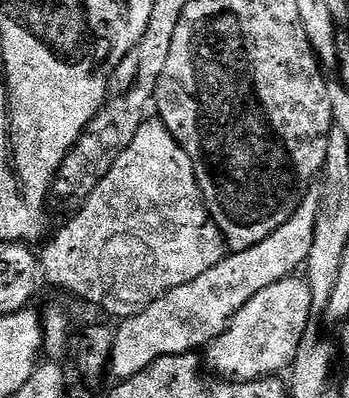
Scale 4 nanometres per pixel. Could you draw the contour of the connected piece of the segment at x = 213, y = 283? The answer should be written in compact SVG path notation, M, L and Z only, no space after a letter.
M309 196L305 198L304 203L302 203L294 214L290 216L290 220L286 220L286 224L282 224L282 228L270 232L270 236L266 236L266 240L262 240L252 248L229 253L221 262L214 264L214 268L210 268L210 272L202 272L202 276L198 276L198 280L190 280L190 284L182 284L182 288L174 288L170 292L166 292L161 295L158 300L154 300L154 302L150 304L150 308L146 308L141 314L135 314L132 318L123 319L123 321L115 327L116 339L114 340L114 352L112 353L112 364L110 367L110 374L113 374L113 379L123 380L130 376L138 376L138 372L142 372L146 367L152 364L154 360L158 360L167 354L190 354L199 351L201 348L207 347L209 342L215 340L215 338L228 327L228 323L232 321L233 316L235 316L250 300L254 300L254 296L258 296L258 292L262 292L262 288L270 288L270 284L278 284L278 280L293 277L293 275L299 271L296 269L298 269L299 266L303 267L305 263L307 263L310 252L312 251L312 245L317 241L316 217L318 216L319 211L320 204L315 197Z

